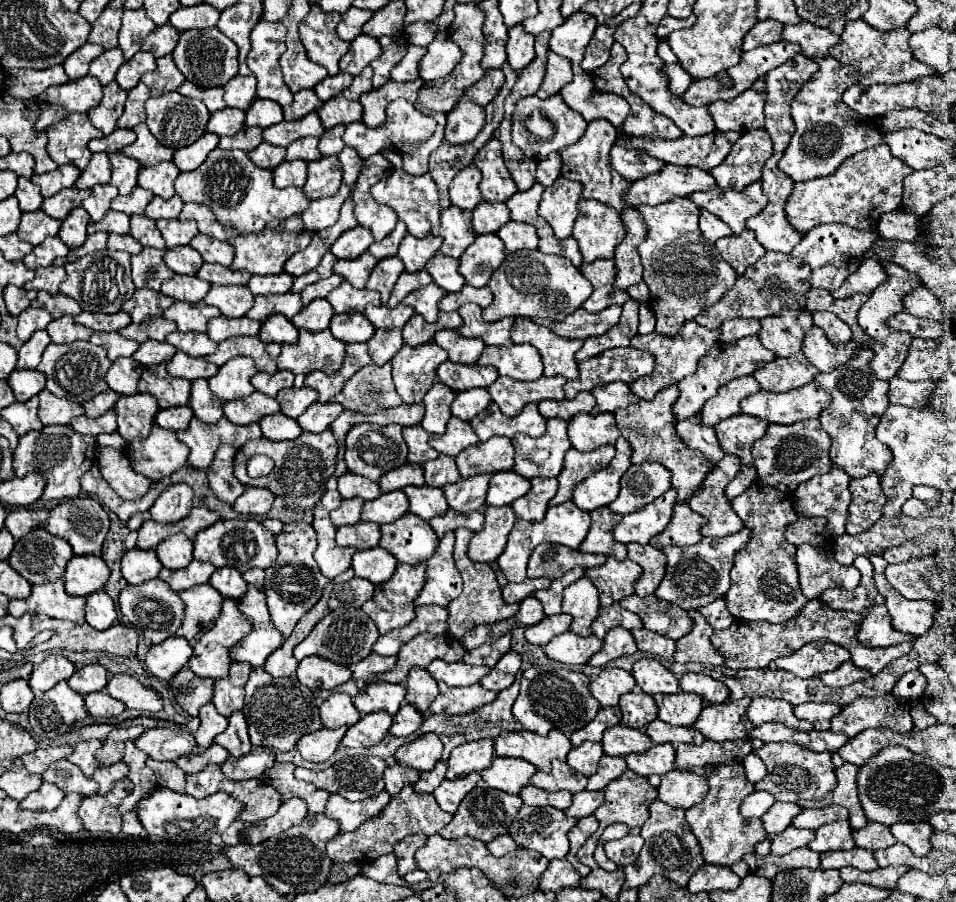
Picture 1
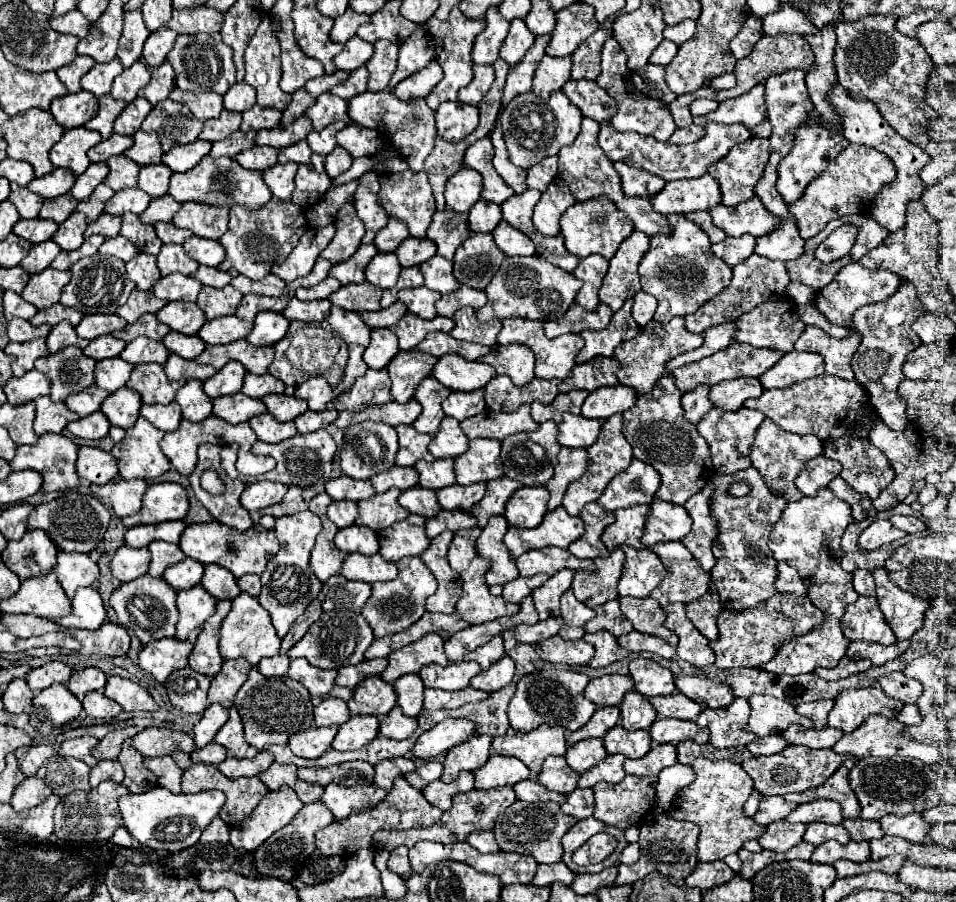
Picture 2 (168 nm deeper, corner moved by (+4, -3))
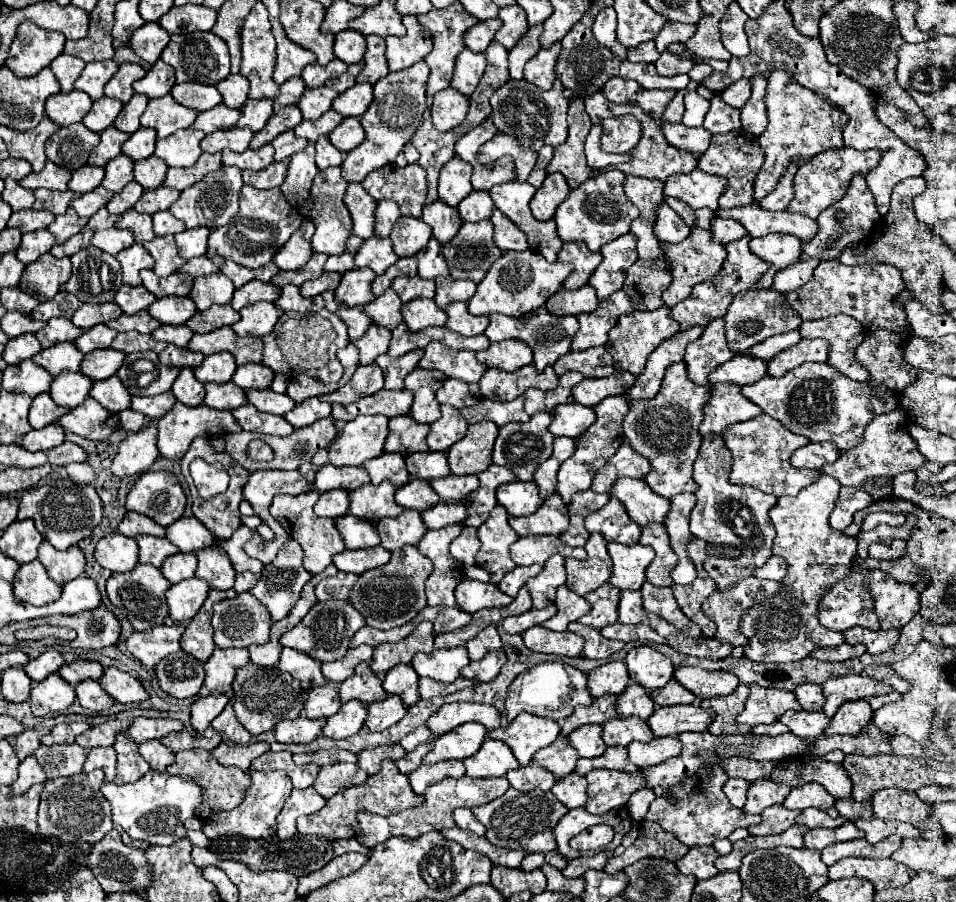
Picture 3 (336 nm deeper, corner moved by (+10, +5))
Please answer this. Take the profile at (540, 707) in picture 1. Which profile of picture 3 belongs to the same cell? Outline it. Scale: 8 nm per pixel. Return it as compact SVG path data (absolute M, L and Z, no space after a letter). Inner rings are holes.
M545 662L545 664L537 664L535 668L519 674L509 690L507 690L507 698L505 698L505 714L507 720L511 722L517 714L521 712L531 712L549 720L565 720L573 714L573 710L577 706L589 706L593 702L593 698L587 692L587 674L569 666L569 664L561 664L561 662Z

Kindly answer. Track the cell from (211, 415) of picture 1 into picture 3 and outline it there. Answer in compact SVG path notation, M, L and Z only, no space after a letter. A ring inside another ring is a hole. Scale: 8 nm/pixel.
M183 368L173 384L173 394L185 406L199 406L203 402L205 390L203 390L203 384L195 378L193 370Z

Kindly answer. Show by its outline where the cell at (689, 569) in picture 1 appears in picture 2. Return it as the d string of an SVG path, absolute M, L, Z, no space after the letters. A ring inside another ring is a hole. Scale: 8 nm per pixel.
M681 542L655 544L651 550L661 558L667 570L667 576L661 580L661 584L649 594L661 606L697 600L711 588L711 574L699 568L697 560Z

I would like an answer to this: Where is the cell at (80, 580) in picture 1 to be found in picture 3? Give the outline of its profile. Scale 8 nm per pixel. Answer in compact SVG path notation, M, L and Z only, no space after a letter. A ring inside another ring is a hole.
M47 540L39 548L39 560L49 572L51 580L57 584L65 584L85 574L85 556L79 546L71 546L67 550L55 550Z

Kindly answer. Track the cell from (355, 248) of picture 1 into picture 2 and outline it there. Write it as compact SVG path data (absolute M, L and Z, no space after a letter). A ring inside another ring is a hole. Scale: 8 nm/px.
M347 200L347 204L335 214L333 222L335 222L337 232L333 240L329 242L329 246L321 252L321 256L335 264L335 262L343 262L353 256L353 252L361 244L365 228L363 228L363 222L357 218L351 200Z

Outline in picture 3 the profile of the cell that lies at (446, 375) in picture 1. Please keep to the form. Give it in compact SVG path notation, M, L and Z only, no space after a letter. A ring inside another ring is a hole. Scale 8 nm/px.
M431 342L425 348L425 356L419 362L425 370L441 370L447 378L457 378L467 384L475 384L483 378L487 366L477 362L475 352L451 350L441 342Z

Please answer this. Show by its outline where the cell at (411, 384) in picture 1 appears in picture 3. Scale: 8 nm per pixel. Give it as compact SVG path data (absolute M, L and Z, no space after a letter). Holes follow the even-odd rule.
M411 350L401 358L391 358L389 354L381 354L375 362L383 370L385 388L387 390L403 390L403 380L409 372L413 372L423 356L423 350Z

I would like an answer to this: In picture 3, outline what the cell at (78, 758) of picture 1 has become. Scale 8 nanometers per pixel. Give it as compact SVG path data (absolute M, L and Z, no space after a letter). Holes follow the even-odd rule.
M71 722L71 724L59 724L51 730L49 736L43 736L43 744L73 744L75 738L89 730L89 724L85 722Z

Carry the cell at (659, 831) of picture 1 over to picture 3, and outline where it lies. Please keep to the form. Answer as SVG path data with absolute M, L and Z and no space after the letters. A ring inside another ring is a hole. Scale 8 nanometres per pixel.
M643 820L641 828L639 828L639 838L635 840L635 844L631 848L627 848L621 856L613 856L607 862L605 872L615 874L615 872L623 870L625 866L629 866L641 858L649 858L649 856L677 862L687 852L689 852L689 846L681 844L673 832L665 832L659 822Z

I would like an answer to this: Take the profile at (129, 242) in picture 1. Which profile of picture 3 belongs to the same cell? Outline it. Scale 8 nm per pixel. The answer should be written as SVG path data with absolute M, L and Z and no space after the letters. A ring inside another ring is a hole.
M109 228L109 230L99 230L99 232L95 232L95 236L93 236L93 240L91 240L91 244L93 246L97 246L97 248L101 248L101 250L105 250L105 252L109 252L109 254L117 254L117 252L121 252L123 248L127 248L127 246L131 246L135 240L133 240L133 234L129 232L129 230L119 230L119 228Z

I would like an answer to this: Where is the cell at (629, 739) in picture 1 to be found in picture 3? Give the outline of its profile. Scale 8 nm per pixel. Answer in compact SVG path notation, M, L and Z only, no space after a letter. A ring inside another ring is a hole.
M635 716L629 720L613 718L603 724L603 740L607 746L625 746L625 744L631 744L633 740L649 742L651 738L653 738L653 732L647 726L647 722L639 720ZM619 742L623 742L623 744L619 744Z

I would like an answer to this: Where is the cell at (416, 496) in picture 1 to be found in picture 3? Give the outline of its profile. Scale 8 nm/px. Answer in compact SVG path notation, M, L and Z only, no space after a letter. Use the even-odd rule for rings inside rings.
M409 480L405 486L397 488L395 492L395 502L403 508L411 508L417 512L423 512L427 508L433 508L441 498L437 492L429 486L427 480Z

